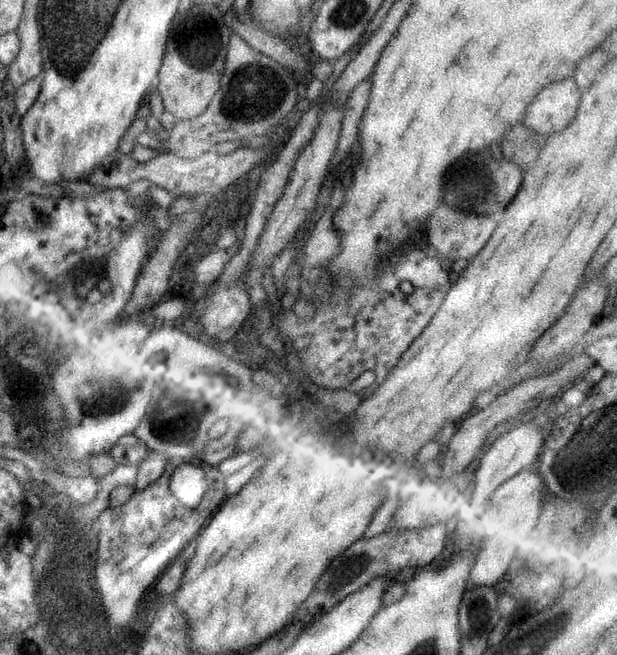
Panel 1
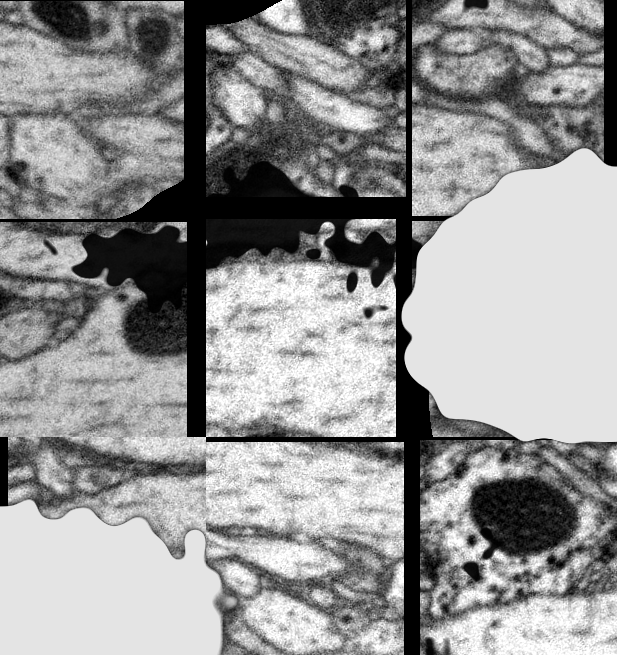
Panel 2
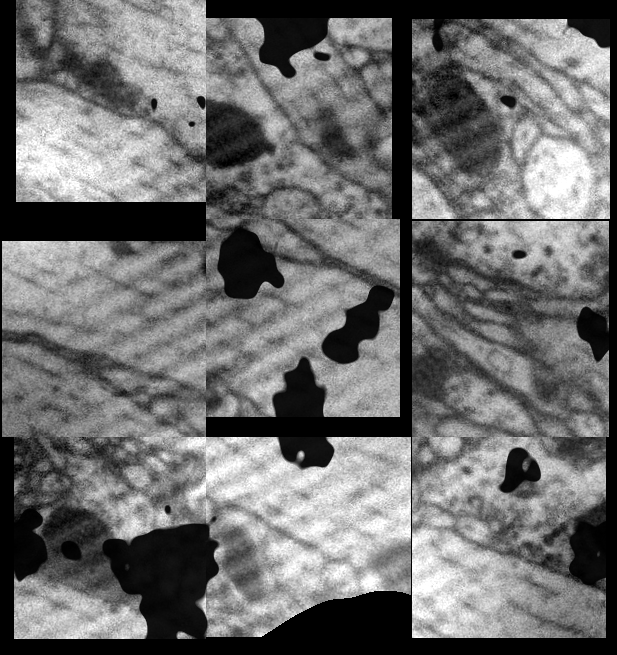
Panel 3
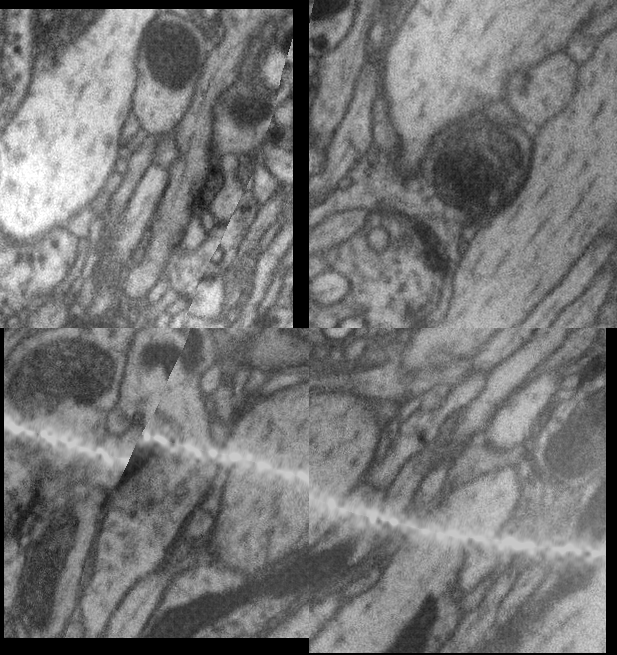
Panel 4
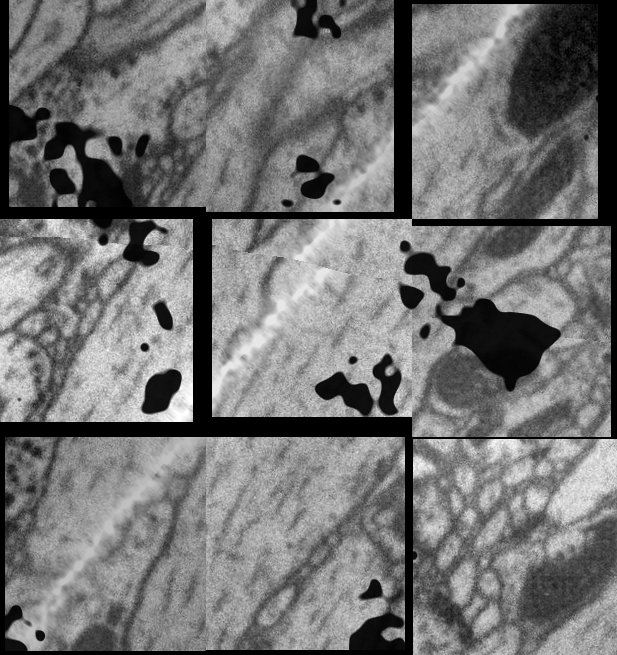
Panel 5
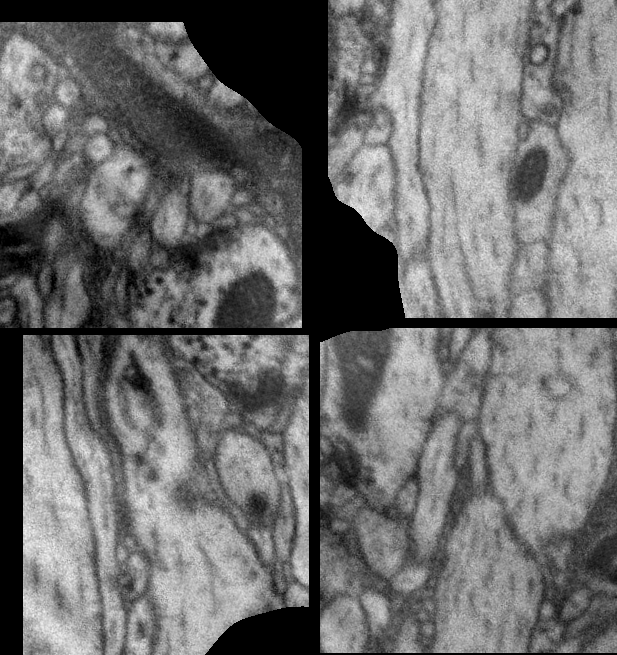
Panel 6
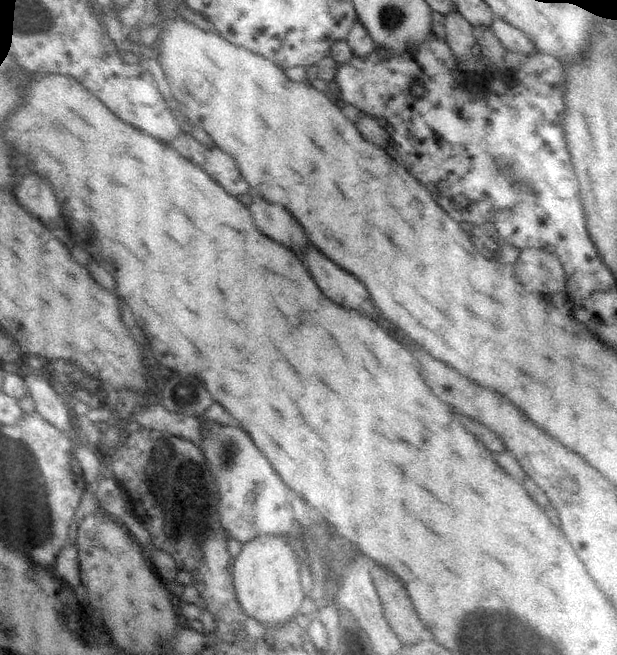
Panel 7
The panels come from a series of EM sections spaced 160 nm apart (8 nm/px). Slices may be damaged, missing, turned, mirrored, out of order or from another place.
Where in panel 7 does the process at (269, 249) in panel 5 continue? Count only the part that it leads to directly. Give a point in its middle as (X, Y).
(346, 290)

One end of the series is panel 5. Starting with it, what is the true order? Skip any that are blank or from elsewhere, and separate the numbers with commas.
5, 7, 3, 2, 6, 1, 4

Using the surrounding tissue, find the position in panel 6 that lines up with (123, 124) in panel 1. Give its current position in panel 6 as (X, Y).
(279, 400)

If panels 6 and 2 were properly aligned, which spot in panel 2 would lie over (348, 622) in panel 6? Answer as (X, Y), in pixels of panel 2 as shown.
(257, 611)

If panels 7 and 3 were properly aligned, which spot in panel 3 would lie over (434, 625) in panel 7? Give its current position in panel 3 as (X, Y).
(318, 548)

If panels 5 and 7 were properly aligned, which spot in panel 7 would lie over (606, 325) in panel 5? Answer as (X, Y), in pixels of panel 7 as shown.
(243, 633)

